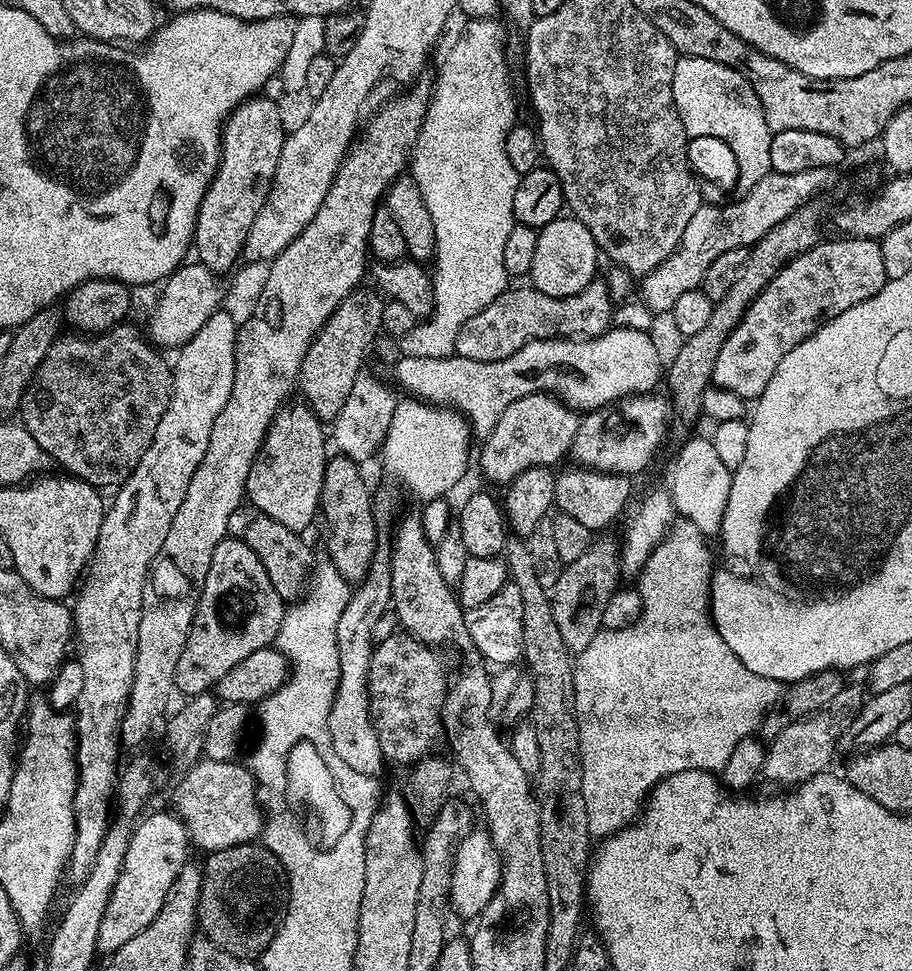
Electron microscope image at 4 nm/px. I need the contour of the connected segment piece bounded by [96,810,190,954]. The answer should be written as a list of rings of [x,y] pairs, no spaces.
[[[172,810],[150,812],[132,829],[130,846],[122,862],[122,874],[118,874],[118,882],[114,882],[114,890],[106,902],[96,943],[101,953],[117,952],[126,946],[126,942],[130,942],[130,938],[134,938],[134,934],[142,934],[142,930],[154,922],[158,910],[162,910],[162,902],[166,902],[170,886],[174,886],[174,878],[178,878],[182,866],[189,863],[190,841],[184,821]]]

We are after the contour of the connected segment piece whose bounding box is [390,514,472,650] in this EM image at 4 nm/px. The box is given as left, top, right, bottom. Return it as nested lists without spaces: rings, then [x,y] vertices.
[[[416,514],[406,517],[397,526],[396,536],[391,537],[391,542],[390,608],[393,613],[396,611],[396,616],[400,619],[399,627],[409,636],[429,646],[453,644],[456,648],[471,649],[470,634],[464,625],[465,609],[460,607],[453,585],[442,578],[435,547],[426,538],[421,517]]]

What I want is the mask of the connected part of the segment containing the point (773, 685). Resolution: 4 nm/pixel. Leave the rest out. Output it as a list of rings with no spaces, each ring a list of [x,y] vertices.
[[[683,518],[673,520],[672,525],[668,527],[668,533],[650,554],[650,558],[644,563],[644,569],[638,577],[638,591],[642,602],[640,617],[624,628],[601,627],[600,631],[594,634],[594,638],[590,638],[590,646],[586,646],[586,650],[582,650],[575,657],[574,698],[582,754],[582,798],[586,798],[588,825],[590,834],[594,838],[613,836],[633,823],[641,815],[648,795],[658,782],[674,774],[682,774],[682,770],[719,773],[726,766],[726,762],[730,762],[730,754],[734,754],[734,748],[738,746],[738,742],[753,735],[763,725],[765,716],[784,699],[786,688],[781,681],[774,678],[762,678],[754,674],[754,670],[746,670],[738,654],[734,654],[734,650],[730,650],[730,646],[726,646],[724,639],[716,632],[716,626],[710,619],[714,552],[713,549],[712,552],[708,549],[708,544],[710,544],[709,537],[705,536],[702,530],[698,530],[694,522]]]

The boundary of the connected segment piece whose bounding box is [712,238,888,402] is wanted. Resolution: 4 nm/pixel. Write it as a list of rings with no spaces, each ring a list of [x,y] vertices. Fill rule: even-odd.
[[[855,238],[825,239],[810,250],[801,252],[782,269],[754,298],[754,302],[746,310],[742,322],[726,338],[722,351],[718,353],[718,362],[714,362],[712,384],[722,390],[730,390],[730,394],[738,394],[746,402],[755,402],[770,386],[770,378],[774,378],[774,370],[778,370],[778,362],[794,350],[806,338],[813,336],[827,320],[833,320],[838,314],[850,310],[850,306],[858,306],[858,302],[866,302],[866,298],[874,298],[878,290],[888,283],[886,269],[882,262],[882,250],[876,240],[857,240]]]

